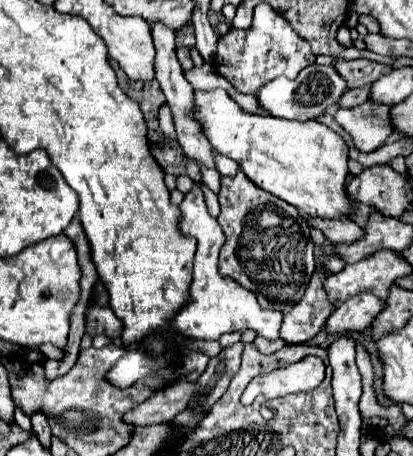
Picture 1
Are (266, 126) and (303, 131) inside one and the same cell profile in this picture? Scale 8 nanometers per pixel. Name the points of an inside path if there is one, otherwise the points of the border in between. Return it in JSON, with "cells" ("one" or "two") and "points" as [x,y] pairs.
{"cells":"one","points":[[285,130]]}

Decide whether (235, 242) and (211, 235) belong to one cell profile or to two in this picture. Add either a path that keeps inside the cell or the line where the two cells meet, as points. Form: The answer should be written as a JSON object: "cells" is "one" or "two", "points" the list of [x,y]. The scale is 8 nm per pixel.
{"cells":"two","points":[[217,217],[221,229],[224,229],[225,232],[225,244],[219,253],[218,268],[220,269],[220,274],[229,276],[250,292],[256,293]]}

